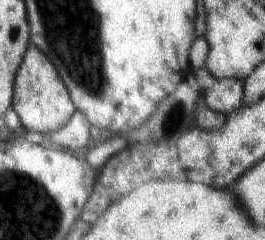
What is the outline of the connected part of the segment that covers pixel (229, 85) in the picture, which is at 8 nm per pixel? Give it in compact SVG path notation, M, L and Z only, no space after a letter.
M220 79L203 92L201 103L219 113L235 113L243 106L244 87L240 79Z

